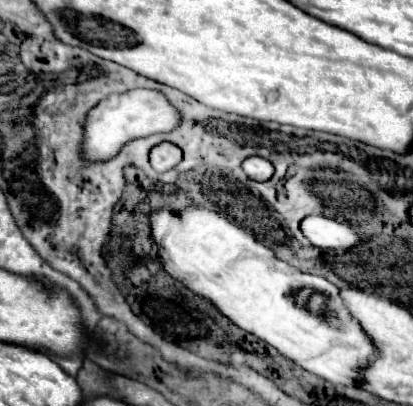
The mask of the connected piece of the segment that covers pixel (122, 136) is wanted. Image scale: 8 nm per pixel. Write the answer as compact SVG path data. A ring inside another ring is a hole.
M135 89L129 93L121 93L121 95L111 95L109 99L101 101L97 107L89 111L89 117L85 123L85 141L83 141L85 159L105 161L117 155L121 145L125 145L127 141L135 137L147 137L151 133L173 131L179 125L179 121L181 117L177 109L173 109L173 105L159 91Z

